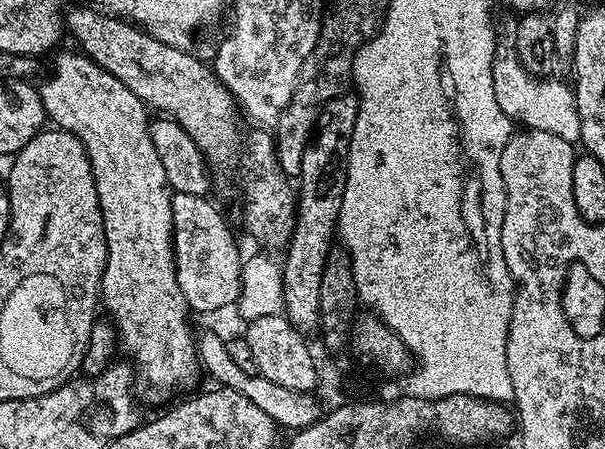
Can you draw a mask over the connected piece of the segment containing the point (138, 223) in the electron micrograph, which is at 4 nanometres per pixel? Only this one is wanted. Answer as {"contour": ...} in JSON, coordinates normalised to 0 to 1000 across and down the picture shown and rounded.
{"contour":[[[96,114],[86,127],[88,154],[81,160],[81,171],[69,187],[64,187],[68,225],[74,238],[76,261],[83,269],[89,267],[93,283],[102,294],[116,294],[124,307],[131,307],[131,316],[140,330],[144,352],[150,361],[150,379],[157,396],[157,423],[160,439],[167,452],[167,483],[170,486],[170,503],[174,506],[174,537],[177,539],[177,575],[174,577],[174,599],[170,601],[170,619],[167,621],[167,648],[164,653],[165,675],[174,677],[179,710],[187,715],[188,731],[193,733],[193,753],[197,775],[208,784],[212,800],[223,806],[223,846],[240,871],[240,882],[246,891],[273,891],[284,878],[291,864],[312,864],[326,846],[326,829],[329,837],[329,804],[326,797],[326,762],[322,755],[322,731],[312,724],[312,704],[316,706],[316,688],[309,670],[302,664],[302,646],[296,646],[296,619],[289,610],[289,575],[286,572],[286,497],[283,494],[283,450],[286,448],[286,428],[279,414],[276,396],[276,379],[269,379],[269,361],[263,352],[263,334],[256,334],[256,316],[250,316],[250,274],[248,243],[235,223],[223,218],[223,209],[217,209],[217,200],[210,200],[210,192],[203,192],[203,183],[197,183],[197,174],[190,174],[190,165],[177,165],[177,156],[170,156],[170,147],[164,147],[147,125],[136,120],[132,114],[121,116]]]}

